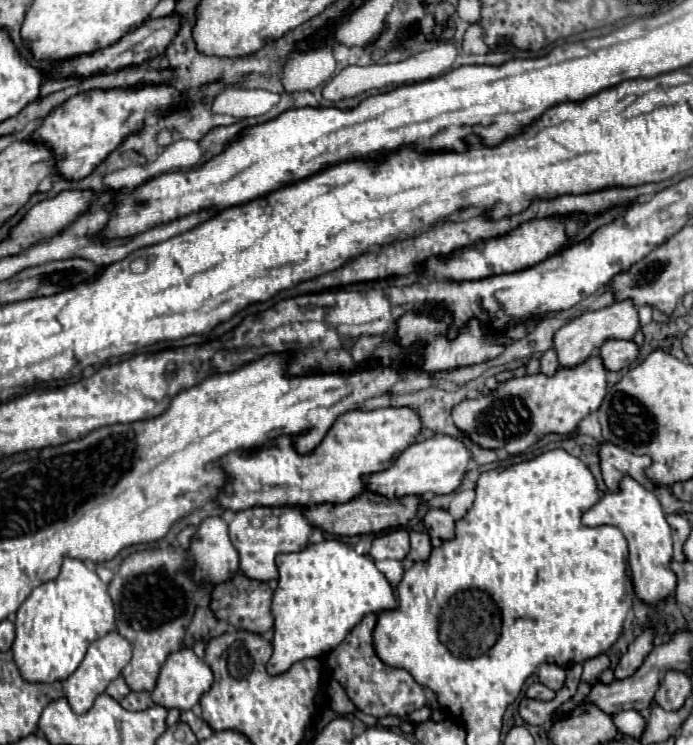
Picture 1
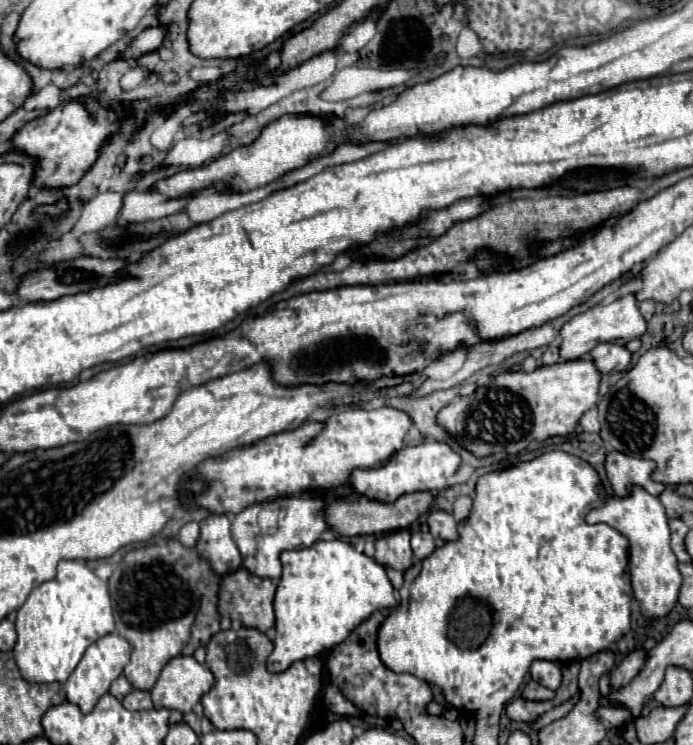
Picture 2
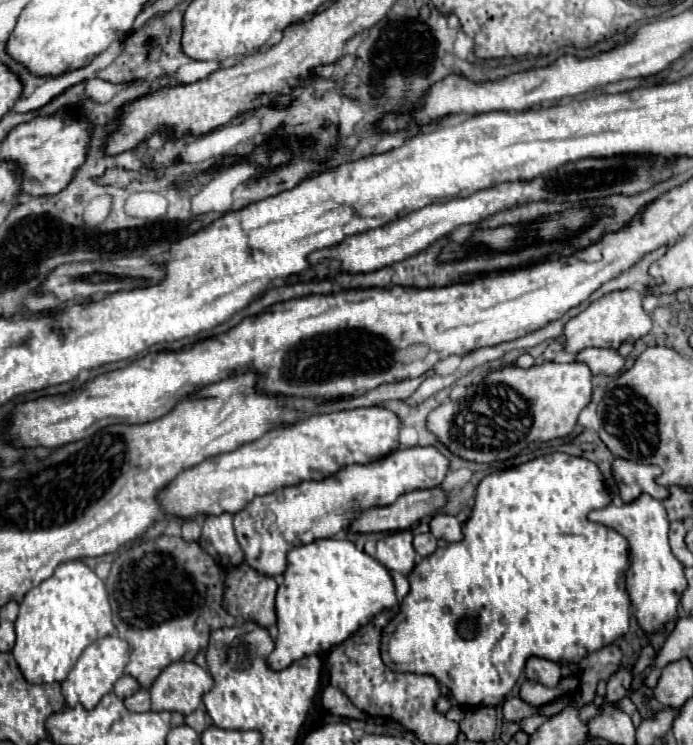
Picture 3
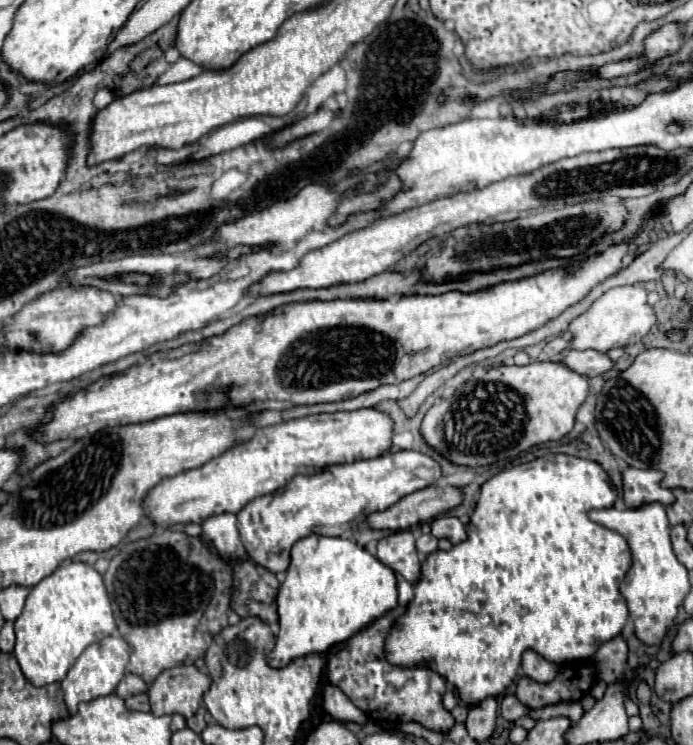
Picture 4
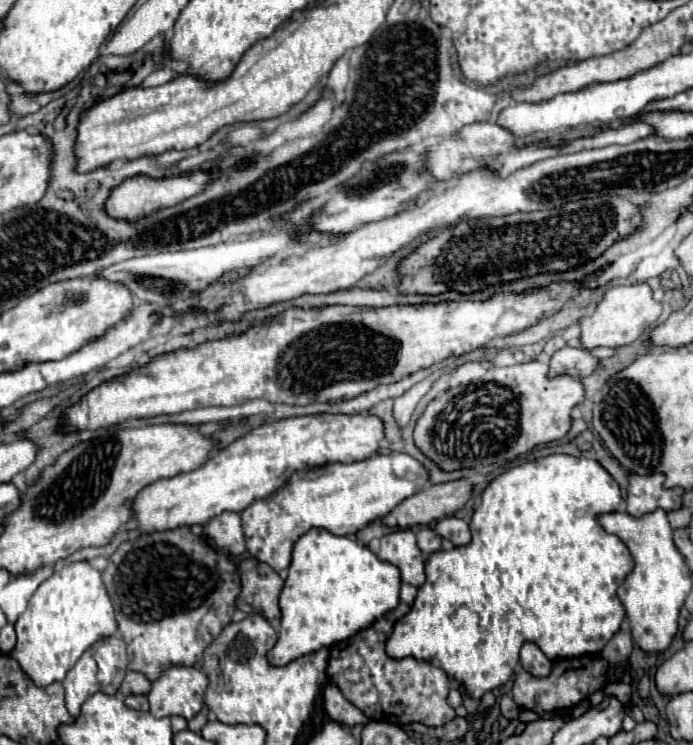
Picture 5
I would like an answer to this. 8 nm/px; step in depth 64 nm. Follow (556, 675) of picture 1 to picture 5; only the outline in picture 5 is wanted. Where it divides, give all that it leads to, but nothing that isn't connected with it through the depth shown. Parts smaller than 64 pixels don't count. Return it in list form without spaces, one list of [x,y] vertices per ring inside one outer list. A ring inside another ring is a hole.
[[[524,644],[520,650],[520,664],[526,672],[530,672],[536,678],[548,676],[552,672],[552,662],[542,654],[542,650],[536,644]]]

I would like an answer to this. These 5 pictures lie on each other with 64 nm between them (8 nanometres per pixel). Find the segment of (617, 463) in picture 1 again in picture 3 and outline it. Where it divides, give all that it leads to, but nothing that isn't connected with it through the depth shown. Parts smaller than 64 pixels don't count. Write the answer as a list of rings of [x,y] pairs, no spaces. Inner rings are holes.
[[[614,458],[612,474],[618,484],[620,498],[624,502],[632,502],[640,492],[646,492],[658,500],[664,500],[668,496],[668,490],[656,484],[656,476],[660,476],[662,472],[654,464],[646,466],[646,464],[636,464],[624,458]]]

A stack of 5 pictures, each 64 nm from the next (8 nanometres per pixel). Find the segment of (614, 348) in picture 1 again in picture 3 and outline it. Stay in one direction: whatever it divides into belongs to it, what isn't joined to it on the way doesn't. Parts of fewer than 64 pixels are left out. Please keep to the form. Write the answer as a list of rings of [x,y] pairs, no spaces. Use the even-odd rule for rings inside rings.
[[[586,348],[576,356],[578,362],[590,366],[592,374],[608,374],[614,376],[624,368],[626,358],[618,354],[614,348]]]

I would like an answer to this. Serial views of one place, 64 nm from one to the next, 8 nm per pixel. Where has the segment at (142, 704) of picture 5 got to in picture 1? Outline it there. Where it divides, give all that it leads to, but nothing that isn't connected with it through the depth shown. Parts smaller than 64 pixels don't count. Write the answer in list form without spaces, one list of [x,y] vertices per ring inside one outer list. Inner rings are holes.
[[[130,692],[122,702],[120,702],[122,708],[126,710],[132,710],[132,712],[138,712],[138,710],[146,710],[146,708],[152,708],[154,702],[150,698],[148,692]]]

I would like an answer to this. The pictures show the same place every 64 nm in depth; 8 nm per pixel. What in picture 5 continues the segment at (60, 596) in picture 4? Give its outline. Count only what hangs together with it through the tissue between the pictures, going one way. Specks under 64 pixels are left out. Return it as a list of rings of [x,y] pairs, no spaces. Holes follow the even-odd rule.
[[[72,562],[44,580],[28,600],[26,612],[16,620],[18,642],[10,656],[18,660],[36,686],[48,686],[62,682],[86,648],[116,632],[114,608],[100,572],[88,562]]]

